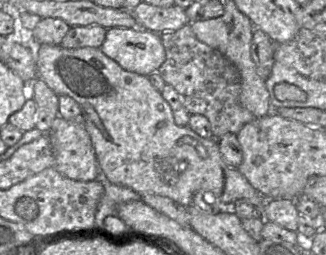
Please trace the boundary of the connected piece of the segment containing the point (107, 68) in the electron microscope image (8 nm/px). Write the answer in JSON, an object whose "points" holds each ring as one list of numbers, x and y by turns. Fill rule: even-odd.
{"points":[[34,45,35,59,38,72,38,78,42,79,57,95,68,95,73,98,82,109,82,122,91,138,91,142,95,151,95,155,99,165,99,172,101,171,106,178,113,184,132,189,139,195,157,194,171,198,175,202,184,207,192,205,192,199,198,191,211,192,220,203,235,203,236,201,245,201,258,209,264,209,268,200,264,194,256,190,248,180,237,170,231,168,224,161,219,150,217,139,206,139,195,133,189,126,178,126,174,121,173,112,169,103,163,98,160,91,158,91,150,82,149,78,144,75,130,72,123,69,114,60,106,56,100,48,83,47,78,49,66,49,61,45]]}

